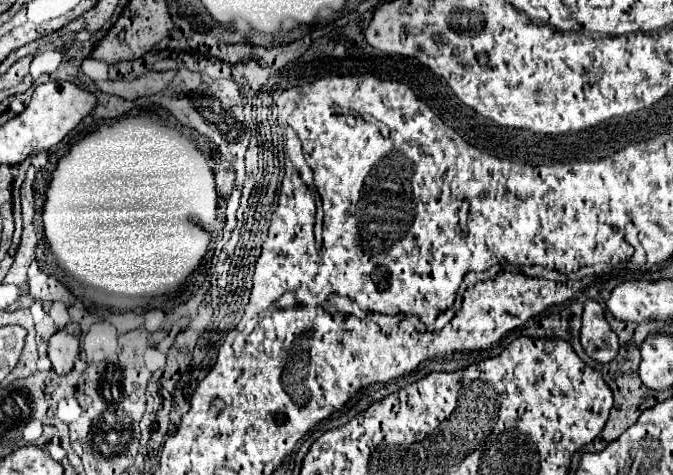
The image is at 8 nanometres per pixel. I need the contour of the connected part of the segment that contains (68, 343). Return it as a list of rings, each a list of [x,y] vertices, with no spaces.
[[[69,322],[63,330],[59,330],[51,340],[49,340],[49,360],[53,362],[53,370],[59,376],[65,376],[73,370],[75,360],[79,358],[79,324]]]

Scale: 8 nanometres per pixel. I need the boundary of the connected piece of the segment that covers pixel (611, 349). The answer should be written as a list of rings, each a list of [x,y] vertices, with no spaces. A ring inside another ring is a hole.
[[[587,300],[583,310],[581,344],[585,352],[597,362],[611,362],[617,356],[619,340],[605,320],[605,312],[597,300]]]

